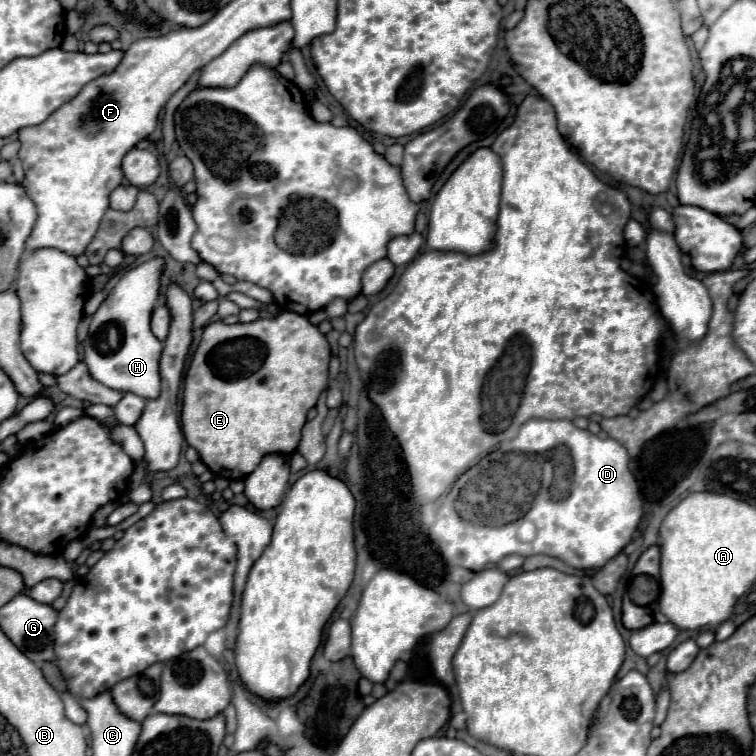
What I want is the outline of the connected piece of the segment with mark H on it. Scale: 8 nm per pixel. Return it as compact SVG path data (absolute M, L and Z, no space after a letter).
M152 258L132 270L128 270L120 282L112 288L108 298L100 304L96 310L94 318L98 316L100 320L94 322L122 322L122 340L120 348L114 352L102 352L98 350L92 340L84 342L84 362L100 384L120 390L120 392L134 392L142 398L154 400L160 396L160 372L158 372L158 362L162 354L162 342L150 332L150 314L156 306L158 290L160 290L160 272L164 268L162 258Z

